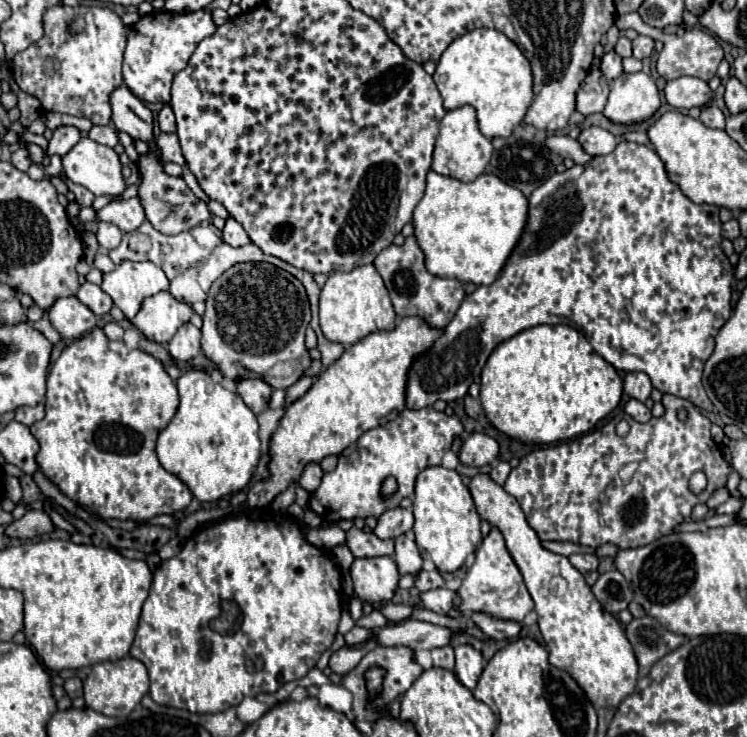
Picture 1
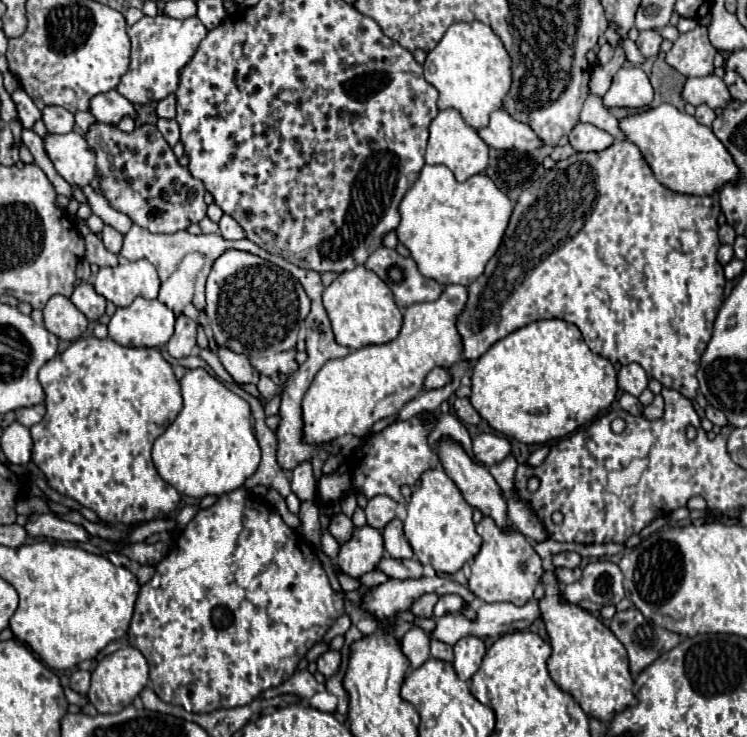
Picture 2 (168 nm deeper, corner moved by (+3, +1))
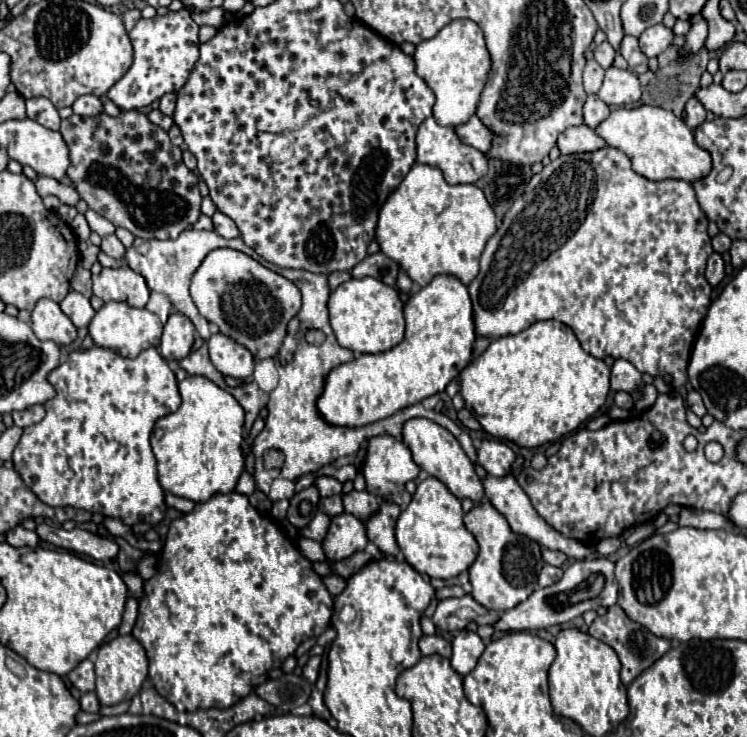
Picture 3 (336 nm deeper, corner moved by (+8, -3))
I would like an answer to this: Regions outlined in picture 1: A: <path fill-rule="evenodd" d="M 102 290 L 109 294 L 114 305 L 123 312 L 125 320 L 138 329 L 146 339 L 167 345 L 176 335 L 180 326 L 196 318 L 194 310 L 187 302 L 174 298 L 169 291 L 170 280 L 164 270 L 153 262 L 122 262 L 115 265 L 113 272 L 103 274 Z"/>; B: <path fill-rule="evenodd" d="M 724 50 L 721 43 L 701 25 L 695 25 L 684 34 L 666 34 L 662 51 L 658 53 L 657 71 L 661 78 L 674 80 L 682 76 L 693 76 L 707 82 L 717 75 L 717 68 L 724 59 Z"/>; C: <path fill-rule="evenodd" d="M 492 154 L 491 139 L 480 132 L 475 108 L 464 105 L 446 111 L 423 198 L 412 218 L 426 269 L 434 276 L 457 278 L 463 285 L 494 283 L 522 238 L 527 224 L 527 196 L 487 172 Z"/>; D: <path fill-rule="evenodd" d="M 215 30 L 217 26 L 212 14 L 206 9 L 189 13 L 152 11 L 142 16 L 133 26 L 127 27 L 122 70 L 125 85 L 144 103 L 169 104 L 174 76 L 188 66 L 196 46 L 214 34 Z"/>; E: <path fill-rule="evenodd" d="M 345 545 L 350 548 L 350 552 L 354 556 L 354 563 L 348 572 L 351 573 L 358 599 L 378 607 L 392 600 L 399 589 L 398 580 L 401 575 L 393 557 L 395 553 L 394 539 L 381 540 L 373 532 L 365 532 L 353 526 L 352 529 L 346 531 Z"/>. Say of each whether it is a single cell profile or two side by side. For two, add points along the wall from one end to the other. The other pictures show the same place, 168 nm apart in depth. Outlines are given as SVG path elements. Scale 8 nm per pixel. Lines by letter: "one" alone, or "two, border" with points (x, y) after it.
A: two, border (168, 290), (158, 291), (148, 296), (141, 303), (139, 310), (130, 322)
B: one
C: two, border (431, 169), (442, 175), (450, 175), (464, 182), (472, 181), (482, 172), (486, 172)
D: one
E: two, border (392, 556), (380, 555), (375, 557), (356, 557), (354, 559)

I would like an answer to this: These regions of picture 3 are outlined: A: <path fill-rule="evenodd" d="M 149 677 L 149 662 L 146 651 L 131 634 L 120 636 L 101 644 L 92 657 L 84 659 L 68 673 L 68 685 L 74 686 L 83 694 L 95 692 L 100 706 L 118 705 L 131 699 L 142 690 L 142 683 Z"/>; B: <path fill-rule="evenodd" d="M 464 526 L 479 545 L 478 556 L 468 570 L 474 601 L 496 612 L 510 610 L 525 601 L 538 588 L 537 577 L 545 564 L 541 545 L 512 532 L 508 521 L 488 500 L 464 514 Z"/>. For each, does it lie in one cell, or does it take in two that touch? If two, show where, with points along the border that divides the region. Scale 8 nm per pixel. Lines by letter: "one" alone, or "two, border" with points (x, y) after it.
A: two, border (93, 659), (94, 675), (95, 691)
B: one

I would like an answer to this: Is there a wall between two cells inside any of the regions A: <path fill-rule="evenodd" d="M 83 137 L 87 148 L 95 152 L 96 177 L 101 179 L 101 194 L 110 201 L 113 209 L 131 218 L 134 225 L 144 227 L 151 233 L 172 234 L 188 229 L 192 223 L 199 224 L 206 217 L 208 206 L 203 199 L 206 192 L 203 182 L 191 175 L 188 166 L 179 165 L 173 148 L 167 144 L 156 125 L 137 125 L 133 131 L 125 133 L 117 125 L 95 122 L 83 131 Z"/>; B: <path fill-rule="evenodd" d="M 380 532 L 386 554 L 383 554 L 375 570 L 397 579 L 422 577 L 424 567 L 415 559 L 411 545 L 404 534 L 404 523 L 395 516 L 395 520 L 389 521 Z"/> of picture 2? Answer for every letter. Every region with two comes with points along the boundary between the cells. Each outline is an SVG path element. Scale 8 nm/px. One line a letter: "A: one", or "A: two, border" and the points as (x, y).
A: one
B: two, border (386, 554), (394, 558), (414, 558)

